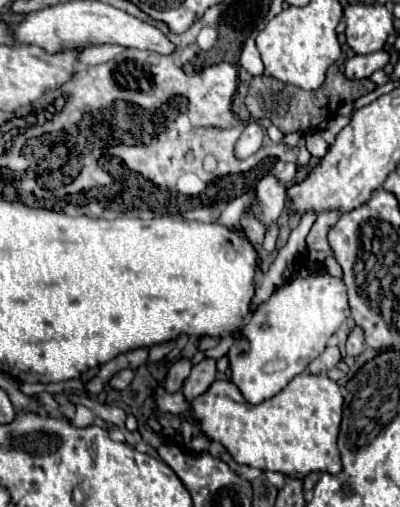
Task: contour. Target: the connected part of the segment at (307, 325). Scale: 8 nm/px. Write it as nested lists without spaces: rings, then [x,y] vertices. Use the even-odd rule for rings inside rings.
[[[307,263],[293,281],[277,287],[243,327],[241,337],[227,353],[231,381],[251,405],[275,397],[325,349],[327,339],[345,323],[347,315],[349,305],[343,281],[327,275],[315,263]]]

